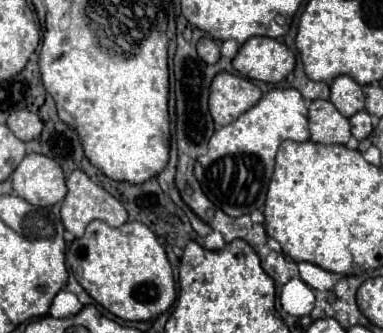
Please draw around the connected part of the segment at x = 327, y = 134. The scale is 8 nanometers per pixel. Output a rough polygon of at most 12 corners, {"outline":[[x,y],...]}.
{"outline":[[329,100],[309,104],[311,140],[347,144],[349,120]]}

